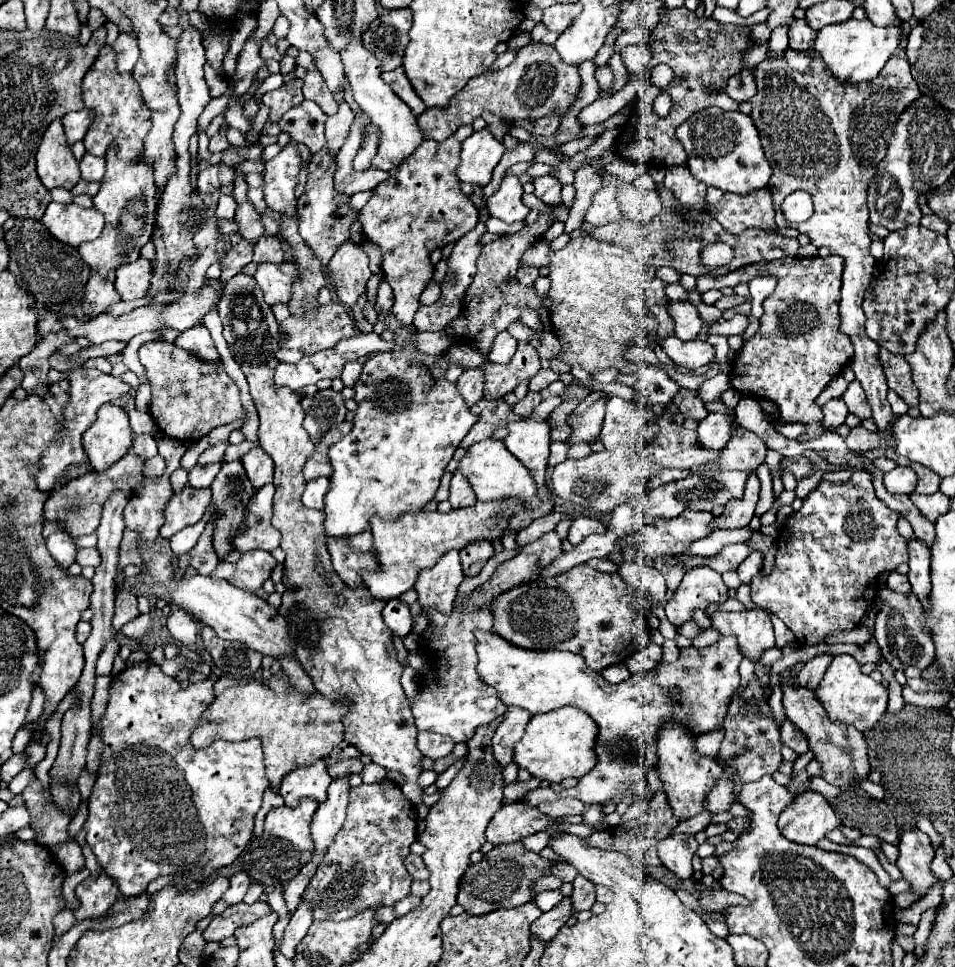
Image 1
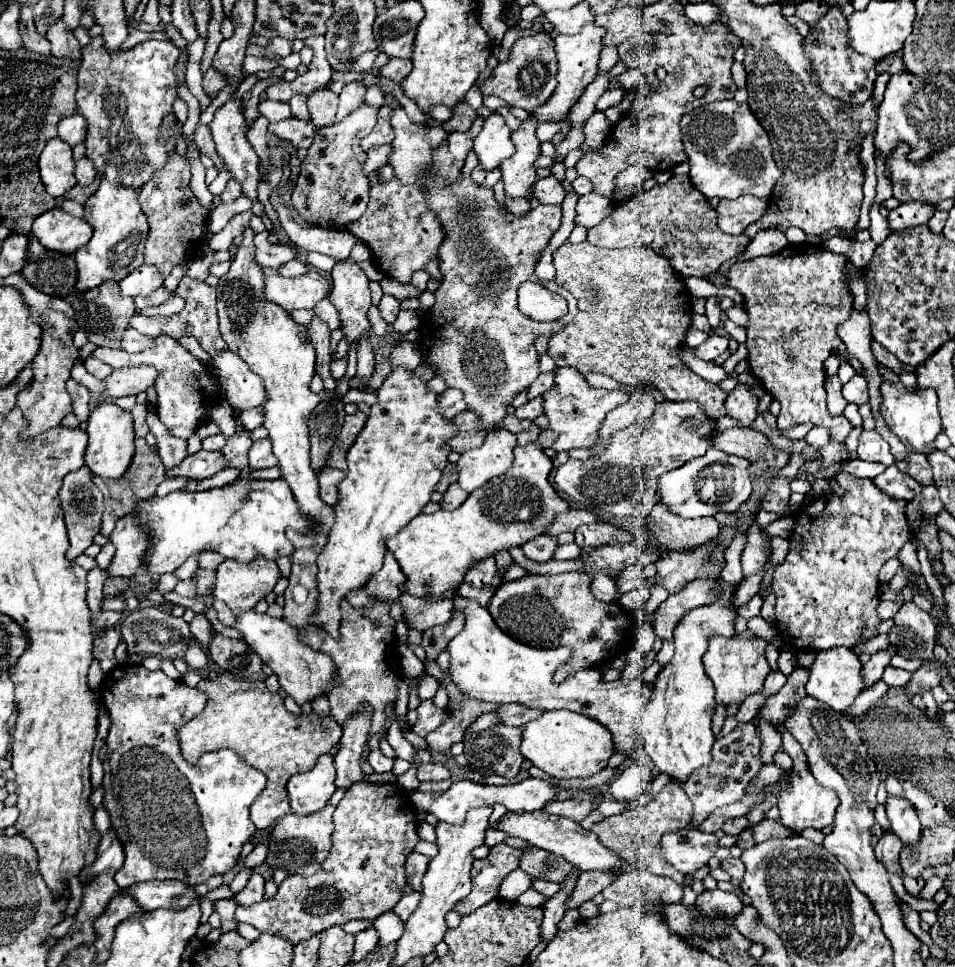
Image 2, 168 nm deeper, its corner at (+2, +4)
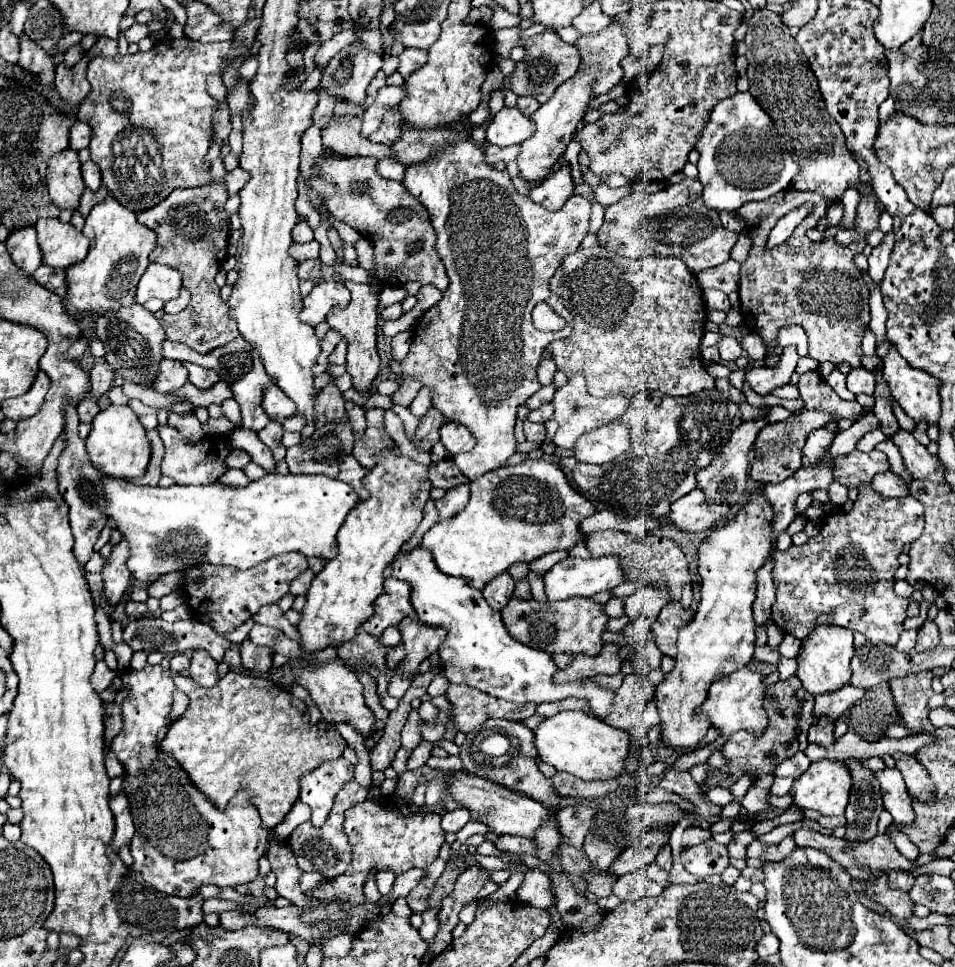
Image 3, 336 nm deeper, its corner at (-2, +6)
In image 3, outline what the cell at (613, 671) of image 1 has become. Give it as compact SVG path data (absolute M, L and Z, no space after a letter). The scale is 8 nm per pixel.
M621 673L613 675L613 677L595 675L595 677L593 677L593 679L589 679L589 681L597 683L597 685L599 685L599 687L603 687L603 689L609 689L609 691L617 691L617 689L621 687L621 683L623 683L623 675L621 675Z

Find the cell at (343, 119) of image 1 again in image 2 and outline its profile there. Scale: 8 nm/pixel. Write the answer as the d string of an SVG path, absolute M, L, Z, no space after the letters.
M347 83L339 95L339 109L335 115L335 123L345 119L347 115L351 115L363 103L363 95L365 95L365 85Z

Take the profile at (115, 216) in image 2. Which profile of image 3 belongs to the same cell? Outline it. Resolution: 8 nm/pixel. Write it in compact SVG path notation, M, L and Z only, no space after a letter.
M113 197L93 207L85 219L83 235L91 241L89 255L67 269L67 311L69 313L97 313L119 311L135 301L135 289L149 265L149 255L155 249L157 235L145 225L137 223L137 215Z

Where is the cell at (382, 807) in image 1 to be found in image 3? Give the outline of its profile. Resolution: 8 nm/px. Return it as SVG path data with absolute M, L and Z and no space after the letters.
M391 797L377 801L365 801L361 805L351 807L345 813L345 833L349 839L353 839L353 861L341 877L331 879L325 887L319 887L315 891L307 891L307 895L313 895L323 901L341 901L341 905L321 905L305 909L305 919L313 921L343 921L347 913L365 903L363 895L363 883L367 881L367 875L373 867L377 871L393 871L395 875L401 875L413 867L427 869L437 857L439 849L445 843L445 831L441 829L441 815L437 813L415 813L411 817L401 817L395 813L395 803Z

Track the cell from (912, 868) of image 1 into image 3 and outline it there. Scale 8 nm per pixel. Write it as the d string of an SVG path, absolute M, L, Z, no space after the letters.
M885 767L883 771L877 771L875 777L881 787L883 805L893 815L895 823L899 823L899 825L913 823L911 795L905 787L905 781L901 779L901 773L895 767Z

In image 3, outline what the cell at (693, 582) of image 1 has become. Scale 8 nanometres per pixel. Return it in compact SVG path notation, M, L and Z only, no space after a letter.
M667 603L657 621L653 623L653 633L657 639L657 647L667 657L677 657L677 631L693 619L693 611L683 611L679 603Z

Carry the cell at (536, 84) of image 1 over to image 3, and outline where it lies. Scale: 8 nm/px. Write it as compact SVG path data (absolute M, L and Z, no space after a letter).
M545 29L539 35L533 35L527 45L525 45L525 59L517 63L515 73L511 75L511 83L513 83L513 93L515 95L531 95L535 97L539 103L545 103L547 99L551 99L551 95L557 91L557 87L561 83L565 83L567 79L571 79L577 69L579 69L579 51L575 45L565 43L553 29Z

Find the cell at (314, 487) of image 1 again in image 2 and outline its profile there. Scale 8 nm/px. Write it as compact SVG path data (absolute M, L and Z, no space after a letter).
M325 467L319 473L319 497L327 505L335 505L335 501L337 501L337 483L341 481L341 477L345 477L345 473L339 471L339 469L331 469L331 467Z

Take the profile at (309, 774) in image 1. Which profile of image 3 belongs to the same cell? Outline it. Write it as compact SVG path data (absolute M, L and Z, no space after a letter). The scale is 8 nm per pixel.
M339 757L335 761L325 761L321 767L301 777L301 797L299 801L307 803L313 811L311 823L321 827L333 807L333 799L339 789L353 779L353 765Z

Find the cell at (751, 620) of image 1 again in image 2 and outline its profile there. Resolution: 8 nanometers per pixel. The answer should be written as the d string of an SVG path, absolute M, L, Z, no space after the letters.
M745 629L743 633L733 633L731 637L713 635L709 639L709 649L703 655L703 665L705 665L707 677L715 685L717 701L721 701L723 705L731 701L743 701L747 695L763 687L763 681L771 671L765 659L765 647L767 647L767 641L757 639L757 635L751 629Z

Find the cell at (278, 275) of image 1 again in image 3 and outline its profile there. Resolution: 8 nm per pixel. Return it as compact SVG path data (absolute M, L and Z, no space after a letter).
M323 281L319 285L313 287L313 291L309 293L309 297L303 299L303 311L301 311L301 319L305 323L309 323L311 327L317 327L319 323L323 323L327 319L327 313L331 311L331 307L347 307L349 305L349 289L339 283L339 281Z

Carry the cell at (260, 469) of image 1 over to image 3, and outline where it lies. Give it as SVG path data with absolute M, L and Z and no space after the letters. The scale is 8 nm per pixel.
M269 421L269 425L259 433L259 439L273 451L275 461L281 461L285 457L285 451L287 451L281 443L281 437L283 437L283 427L277 421Z

